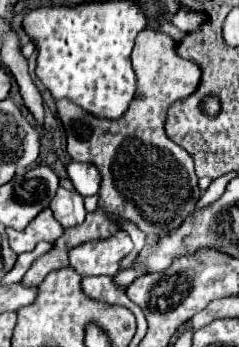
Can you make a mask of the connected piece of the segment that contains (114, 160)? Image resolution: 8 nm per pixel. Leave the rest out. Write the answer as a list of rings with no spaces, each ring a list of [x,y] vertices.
[[[154,27],[138,33],[132,51],[132,67],[138,77],[138,93],[126,115],[120,119],[98,119],[66,99],[56,103],[58,117],[66,129],[68,155],[72,161],[96,163],[102,183],[98,193],[98,209],[88,213],[82,225],[64,229],[64,235],[54,243],[54,249],[32,263],[20,281],[28,283],[28,287],[40,285],[50,271],[68,265],[66,251],[70,247],[76,247],[84,241],[108,239],[116,235],[116,231],[122,231],[122,221],[130,221],[148,237],[156,237],[178,229],[196,209],[200,187],[192,157],[180,145],[168,139],[164,131],[164,115],[172,103],[186,99],[192,95],[192,91],[196,91],[200,69],[196,63],[176,55],[174,37],[156,31]]]

